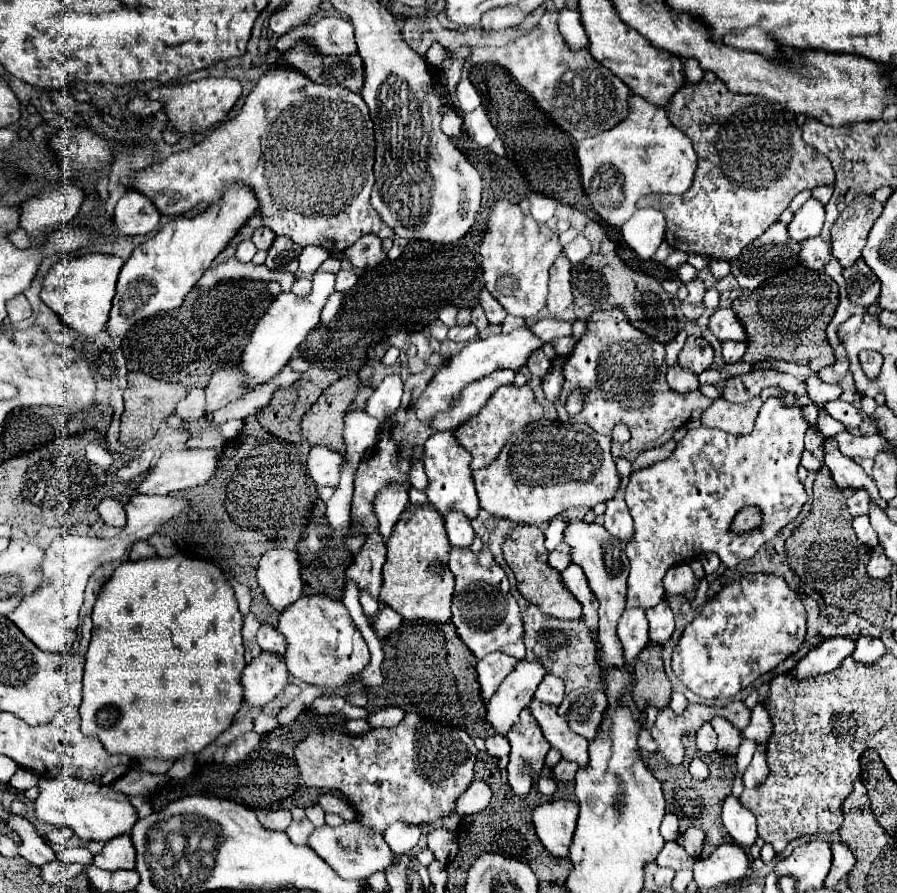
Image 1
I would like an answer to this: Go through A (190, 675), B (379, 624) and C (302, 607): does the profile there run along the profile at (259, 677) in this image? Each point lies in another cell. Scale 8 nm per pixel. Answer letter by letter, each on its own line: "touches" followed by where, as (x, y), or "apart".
A: touches (240, 682)
B: apart
C: touches (285, 665)

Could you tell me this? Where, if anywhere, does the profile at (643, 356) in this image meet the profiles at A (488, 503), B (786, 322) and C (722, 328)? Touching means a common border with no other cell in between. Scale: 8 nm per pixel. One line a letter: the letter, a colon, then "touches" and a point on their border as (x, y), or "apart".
A: touches (585, 424)
B: apart
C: apart

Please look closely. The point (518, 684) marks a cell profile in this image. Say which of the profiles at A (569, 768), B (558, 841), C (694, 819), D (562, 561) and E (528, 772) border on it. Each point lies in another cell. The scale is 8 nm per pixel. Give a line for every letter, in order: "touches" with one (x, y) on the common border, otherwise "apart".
A: apart
B: apart
C: apart
D: apart
E: touches (517, 721)

